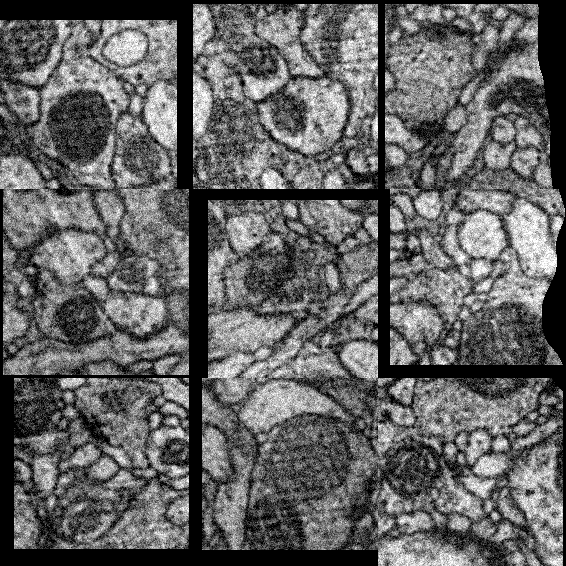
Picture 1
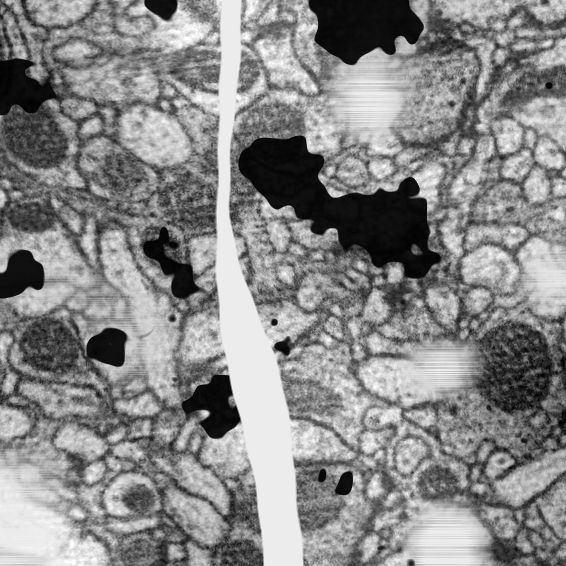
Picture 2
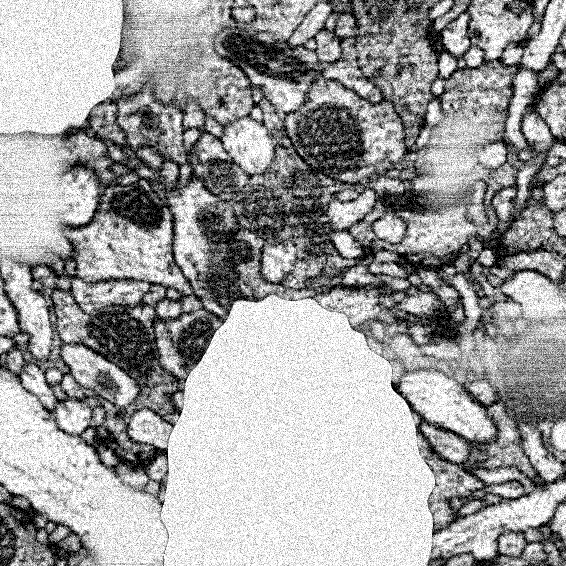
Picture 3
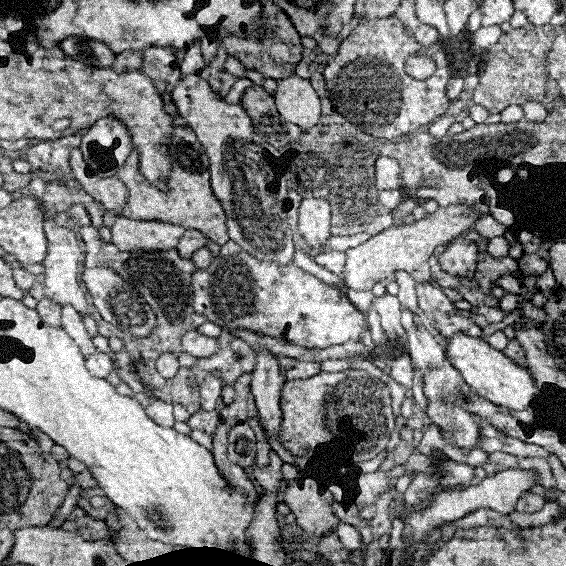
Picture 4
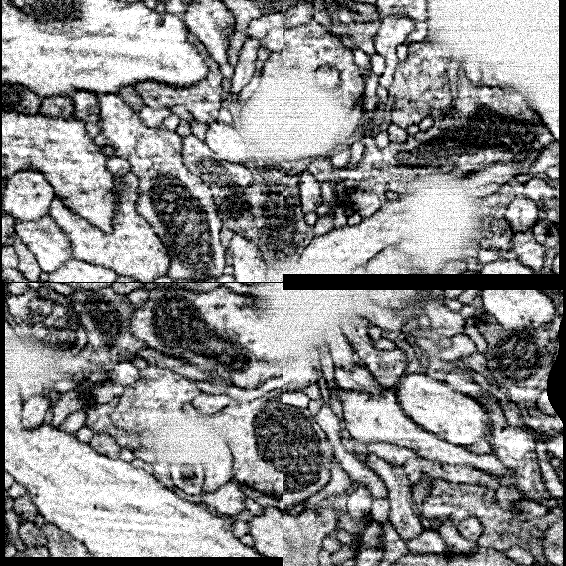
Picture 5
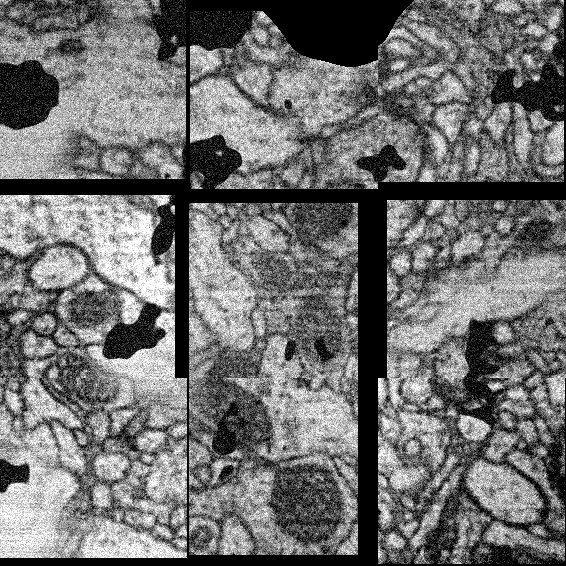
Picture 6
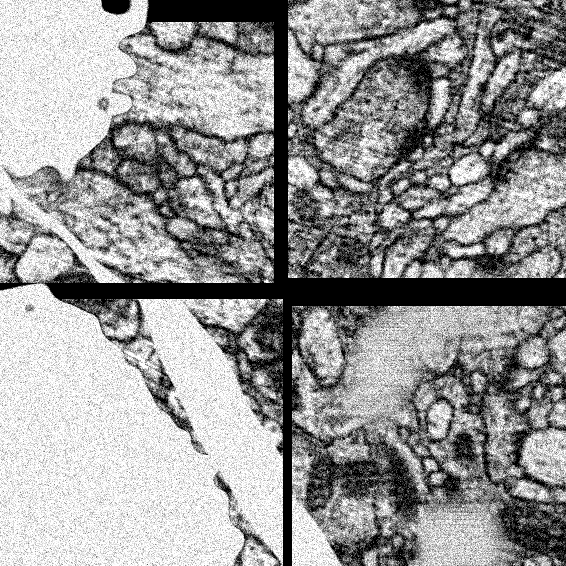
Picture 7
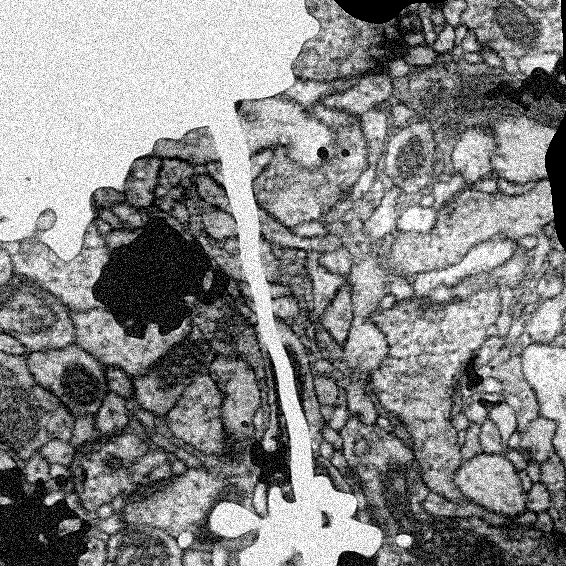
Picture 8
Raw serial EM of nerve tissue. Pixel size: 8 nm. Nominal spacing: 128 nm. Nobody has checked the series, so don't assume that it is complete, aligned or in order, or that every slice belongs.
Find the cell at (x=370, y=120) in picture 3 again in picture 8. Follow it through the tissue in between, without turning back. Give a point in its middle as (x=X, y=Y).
(x=296, y=197)

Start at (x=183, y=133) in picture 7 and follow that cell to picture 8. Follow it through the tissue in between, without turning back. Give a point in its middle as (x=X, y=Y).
(x=137, y=177)

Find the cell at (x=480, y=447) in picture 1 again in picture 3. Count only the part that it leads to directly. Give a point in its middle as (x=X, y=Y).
(x=511, y=490)

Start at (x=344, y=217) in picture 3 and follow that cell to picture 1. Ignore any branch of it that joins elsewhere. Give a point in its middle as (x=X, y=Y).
(x=274, y=182)

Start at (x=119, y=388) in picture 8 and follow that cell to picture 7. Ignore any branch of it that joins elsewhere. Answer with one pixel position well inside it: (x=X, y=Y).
(x=219, y=336)

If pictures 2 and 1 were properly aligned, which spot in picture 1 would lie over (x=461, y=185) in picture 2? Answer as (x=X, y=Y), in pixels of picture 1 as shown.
(x=458, y=174)

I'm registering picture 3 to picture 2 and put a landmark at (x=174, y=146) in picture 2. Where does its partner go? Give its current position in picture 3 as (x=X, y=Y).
(x=255, y=139)

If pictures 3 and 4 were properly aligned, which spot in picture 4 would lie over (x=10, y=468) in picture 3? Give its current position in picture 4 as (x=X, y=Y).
(x=34, y=397)

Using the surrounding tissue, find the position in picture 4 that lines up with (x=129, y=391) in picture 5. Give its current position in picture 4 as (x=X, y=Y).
(x=190, y=366)

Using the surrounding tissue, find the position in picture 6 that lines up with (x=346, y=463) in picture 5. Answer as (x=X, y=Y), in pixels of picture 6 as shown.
(x=388, y=527)

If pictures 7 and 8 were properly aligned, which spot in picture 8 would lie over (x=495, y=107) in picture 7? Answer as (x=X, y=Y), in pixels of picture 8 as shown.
(x=430, y=153)

